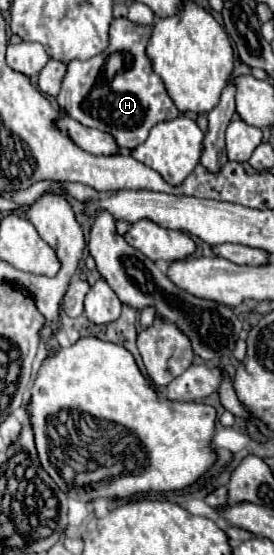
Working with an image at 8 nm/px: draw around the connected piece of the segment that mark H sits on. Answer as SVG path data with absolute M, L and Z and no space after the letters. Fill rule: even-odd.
M116 18L110 24L108 48L102 54L98 54L86 62L80 62L80 60L68 62L60 92L56 96L58 106L66 114L70 114L74 120L78 120L80 124L84 124L88 128L110 132L116 138L120 148L130 148L130 150L136 148L138 144L142 144L148 138L148 132L154 124L180 116L178 108L174 106L174 102L170 100L170 96L164 88L164 82L154 74L152 64L146 58L146 42L150 38L150 32L152 32L152 26L140 26L140 24L132 24L128 18ZM112 52L134 54L134 66L124 68L110 80L106 98L100 98L100 92L96 92L92 98L92 90L100 80L104 62Z

